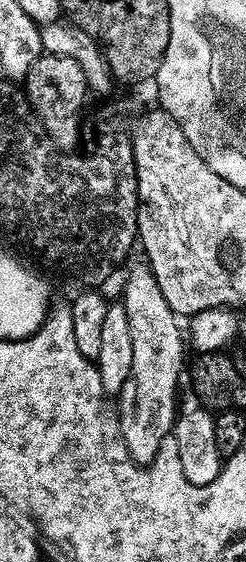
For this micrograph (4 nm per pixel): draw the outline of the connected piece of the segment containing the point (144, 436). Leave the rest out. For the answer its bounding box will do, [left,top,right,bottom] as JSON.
[116,262,184,465]

